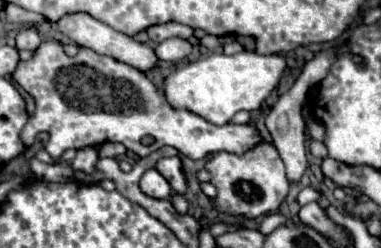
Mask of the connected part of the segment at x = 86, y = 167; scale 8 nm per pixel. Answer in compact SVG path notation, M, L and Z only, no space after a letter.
M80 150L76 154L74 160L70 160L68 164L74 168L74 170L84 170L84 172L92 172L94 170L94 164L98 160L98 152L96 150Z

